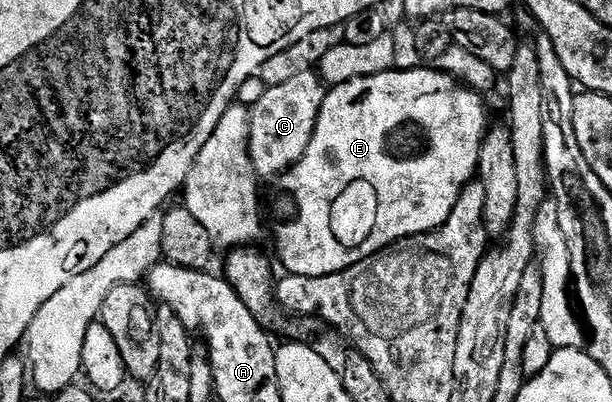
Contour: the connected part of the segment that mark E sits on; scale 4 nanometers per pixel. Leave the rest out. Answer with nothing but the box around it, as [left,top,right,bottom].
[275,66,489,277]

